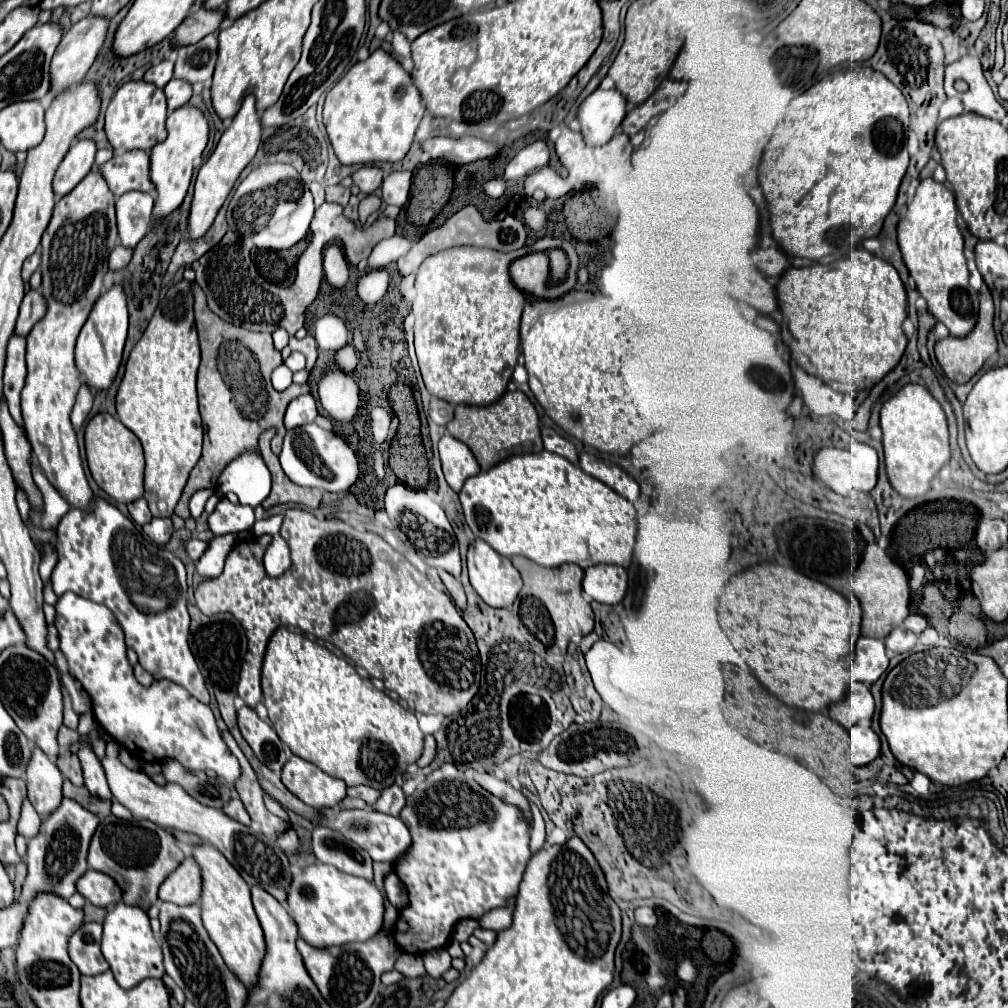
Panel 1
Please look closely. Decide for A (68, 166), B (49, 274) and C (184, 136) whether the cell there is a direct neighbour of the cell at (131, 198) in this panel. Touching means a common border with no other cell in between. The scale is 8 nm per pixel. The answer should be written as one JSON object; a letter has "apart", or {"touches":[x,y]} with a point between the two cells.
{"A":"apart","B":{"touches":[116,221]},"C":{"touches":[152,212]}}

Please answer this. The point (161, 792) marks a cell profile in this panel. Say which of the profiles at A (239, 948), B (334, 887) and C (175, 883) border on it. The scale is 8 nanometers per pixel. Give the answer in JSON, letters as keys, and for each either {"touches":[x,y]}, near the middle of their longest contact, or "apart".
{"A":{"touches":[228,861]},"B":{"touches":[288,889]},"C":"apart"}

